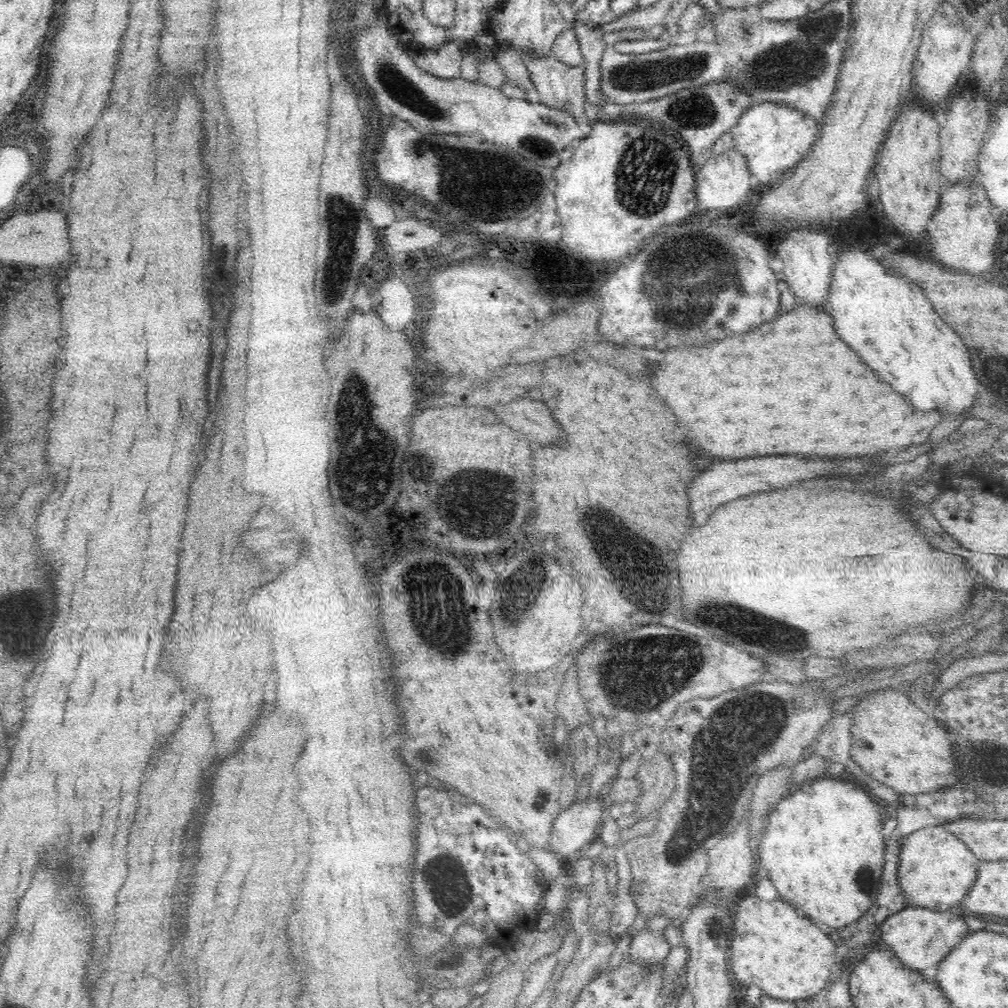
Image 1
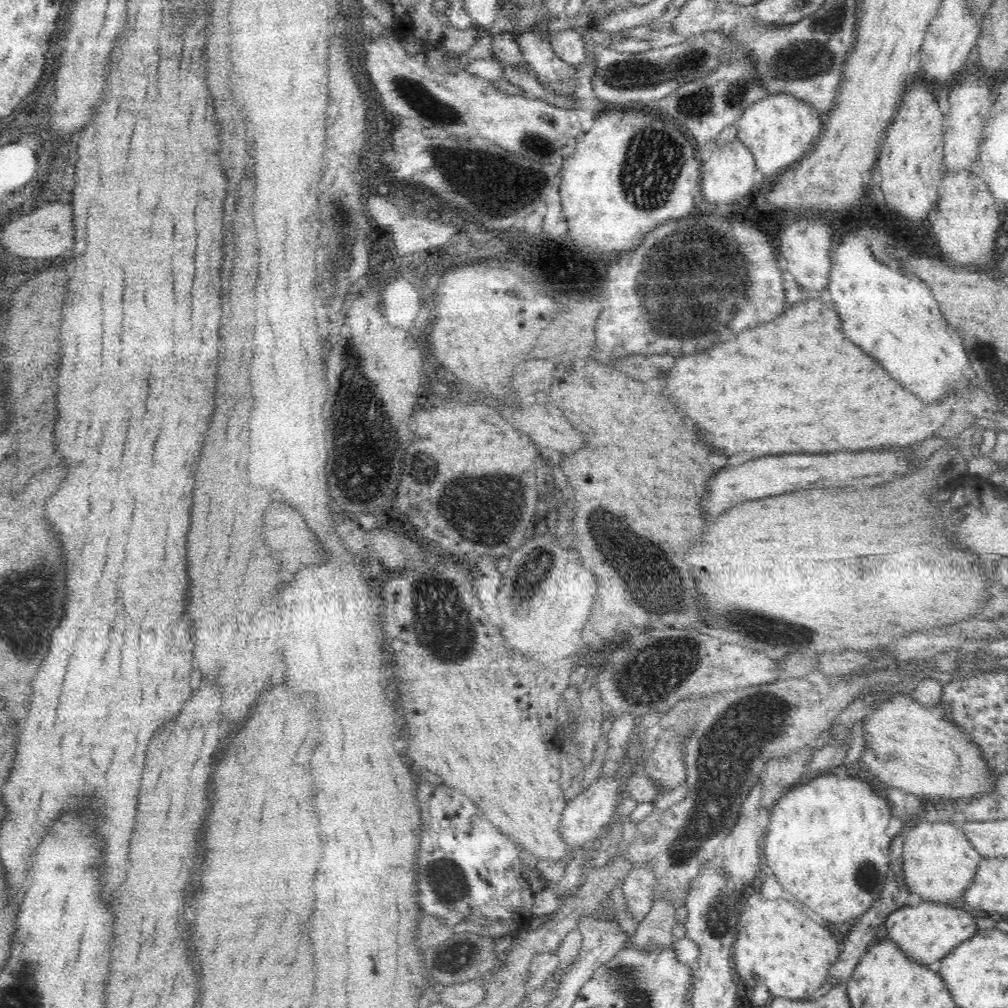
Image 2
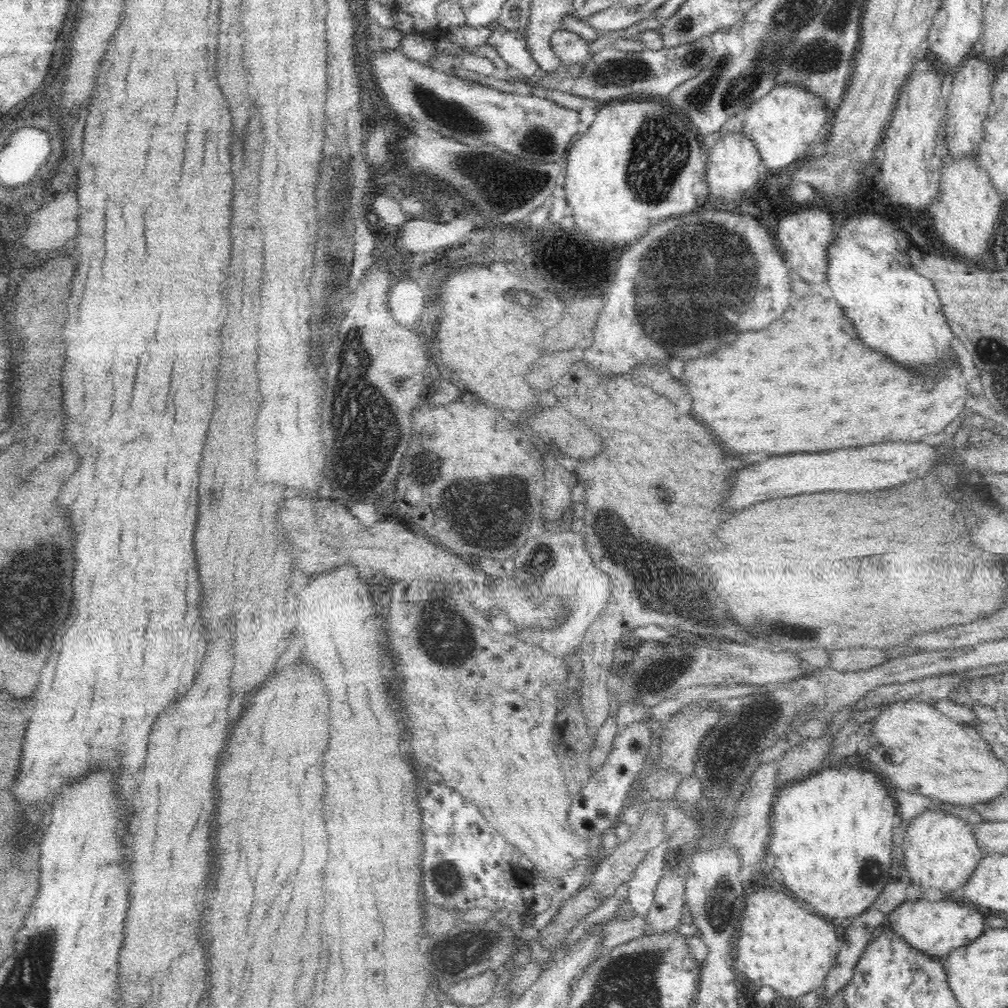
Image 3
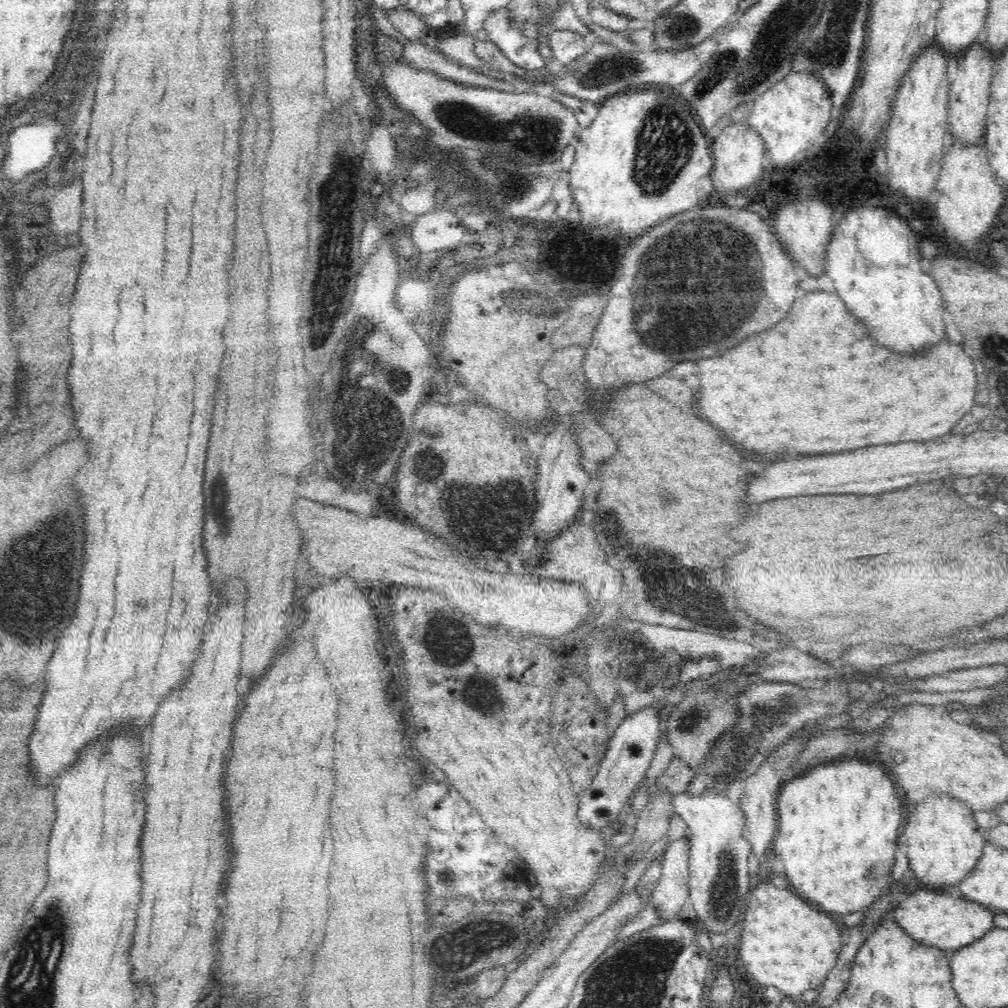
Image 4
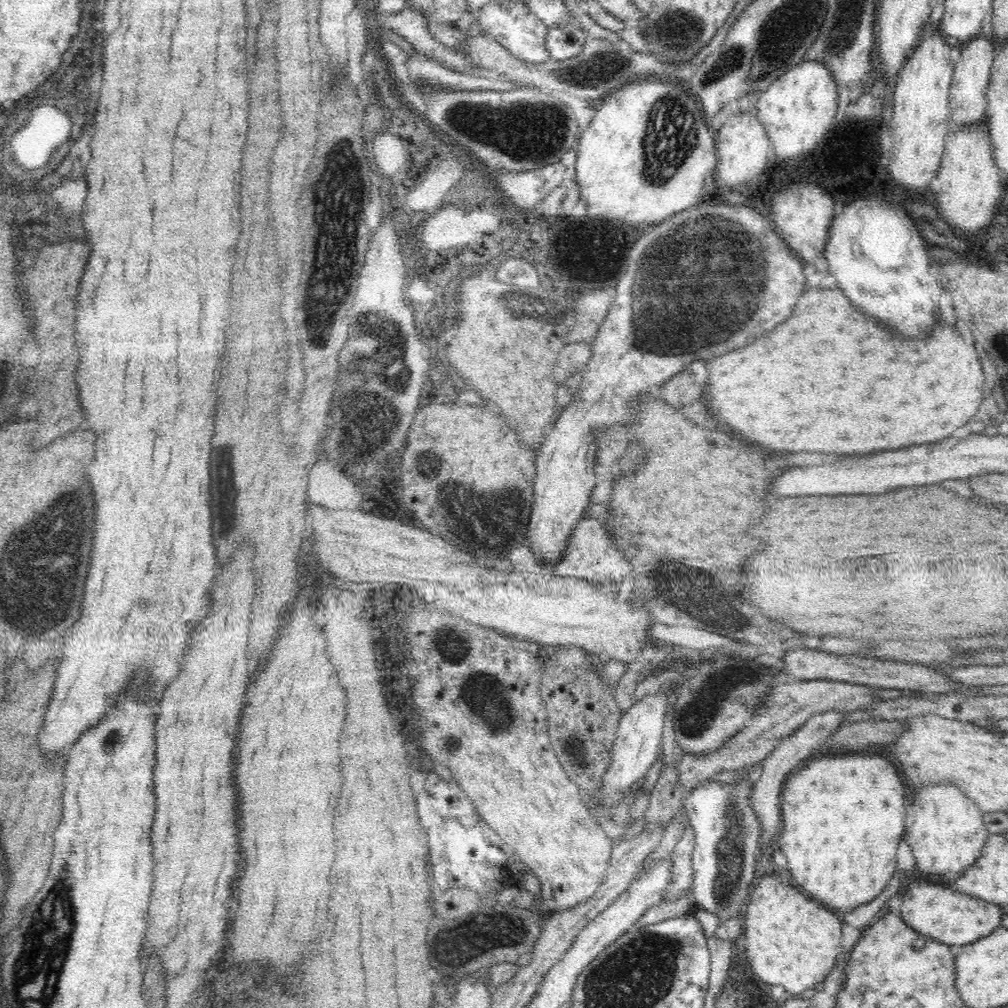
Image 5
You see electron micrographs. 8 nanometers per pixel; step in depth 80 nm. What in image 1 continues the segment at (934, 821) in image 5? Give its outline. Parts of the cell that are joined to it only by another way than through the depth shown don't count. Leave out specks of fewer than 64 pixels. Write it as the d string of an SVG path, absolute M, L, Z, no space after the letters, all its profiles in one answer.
M926 826L902 841L899 854L898 884L911 907L927 908L944 912L960 905L962 899L972 890L976 882L981 860L944 826Z

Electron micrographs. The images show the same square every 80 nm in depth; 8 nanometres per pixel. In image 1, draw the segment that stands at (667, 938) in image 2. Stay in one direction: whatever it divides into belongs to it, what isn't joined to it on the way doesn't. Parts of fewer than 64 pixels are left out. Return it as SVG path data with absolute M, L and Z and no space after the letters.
M658 914L652 920L648 920L647 928L633 936L629 958L643 966L654 966L665 960L671 948L665 933L662 935L662 932L670 924L671 921L665 917L665 914Z

